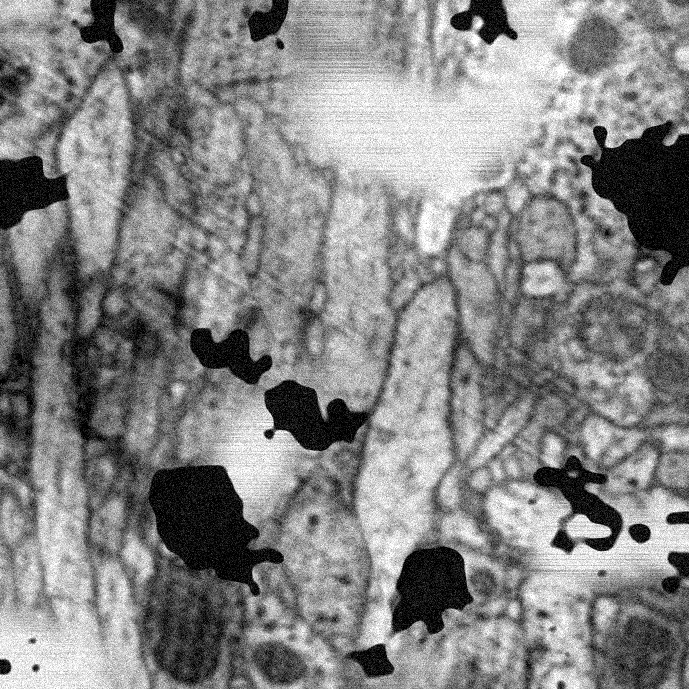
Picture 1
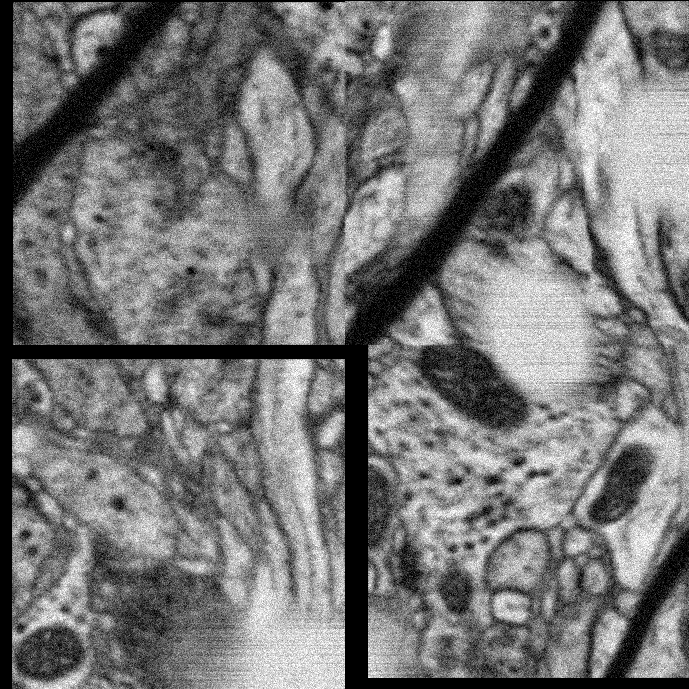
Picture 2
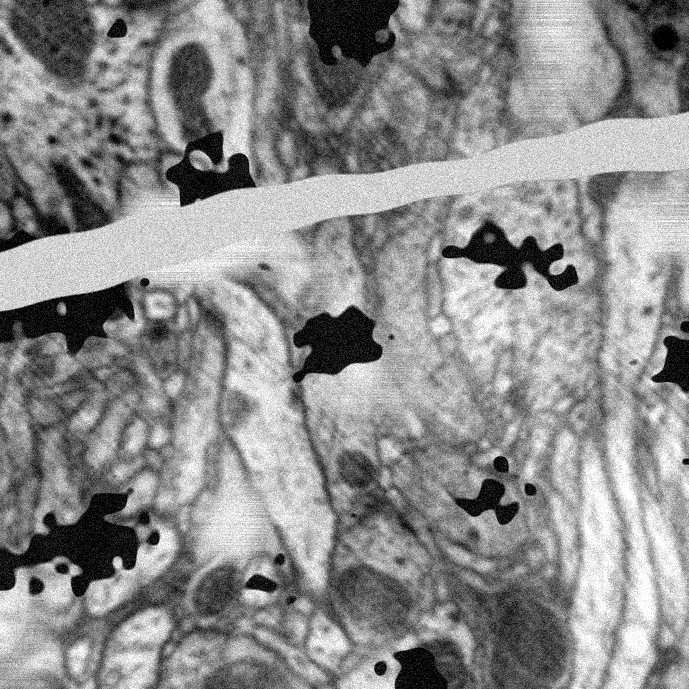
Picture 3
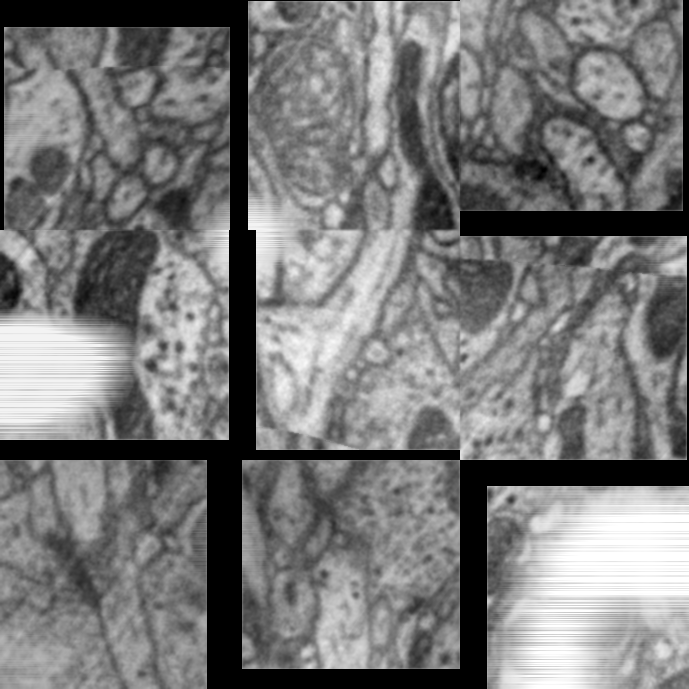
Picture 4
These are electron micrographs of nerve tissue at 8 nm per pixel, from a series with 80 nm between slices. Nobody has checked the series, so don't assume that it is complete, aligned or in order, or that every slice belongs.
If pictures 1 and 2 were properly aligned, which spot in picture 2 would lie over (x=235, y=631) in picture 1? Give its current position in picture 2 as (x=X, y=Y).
(x=100, y=631)

